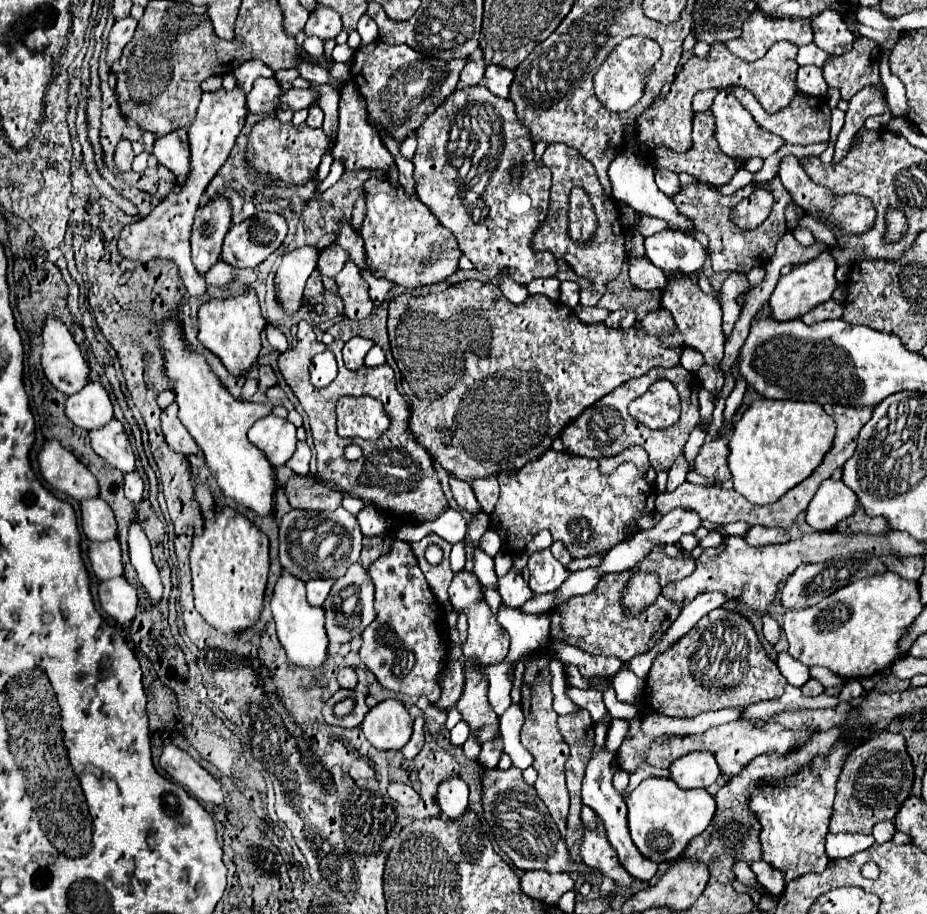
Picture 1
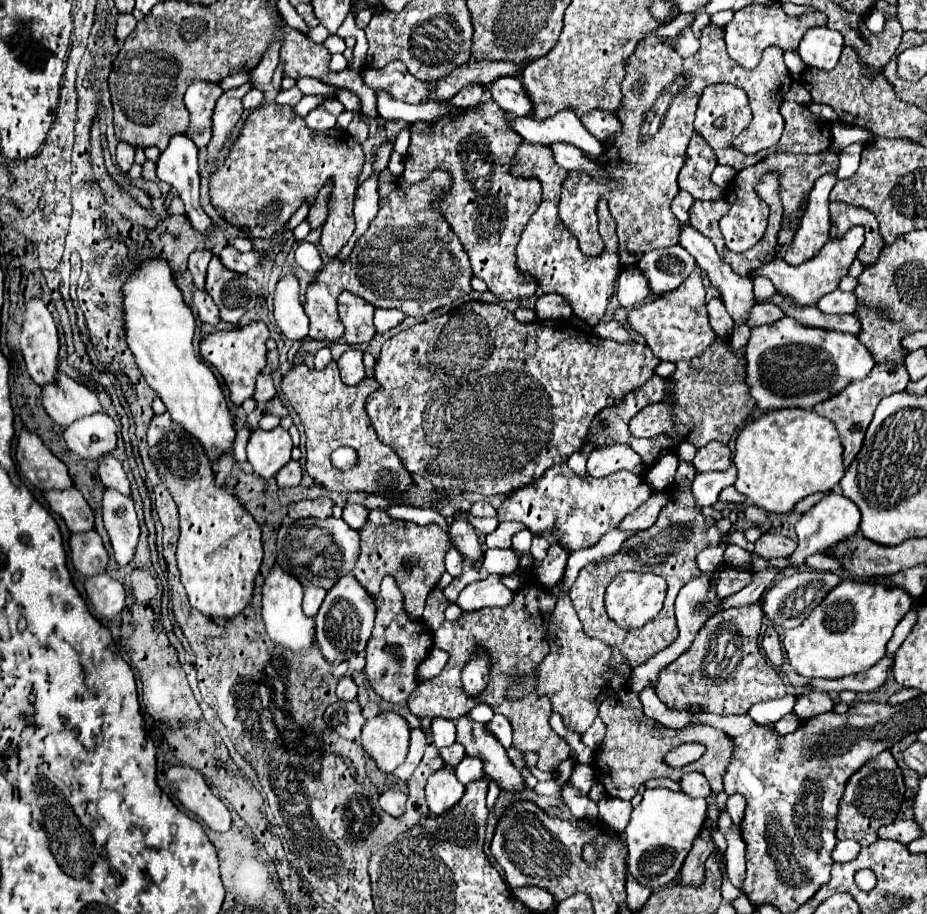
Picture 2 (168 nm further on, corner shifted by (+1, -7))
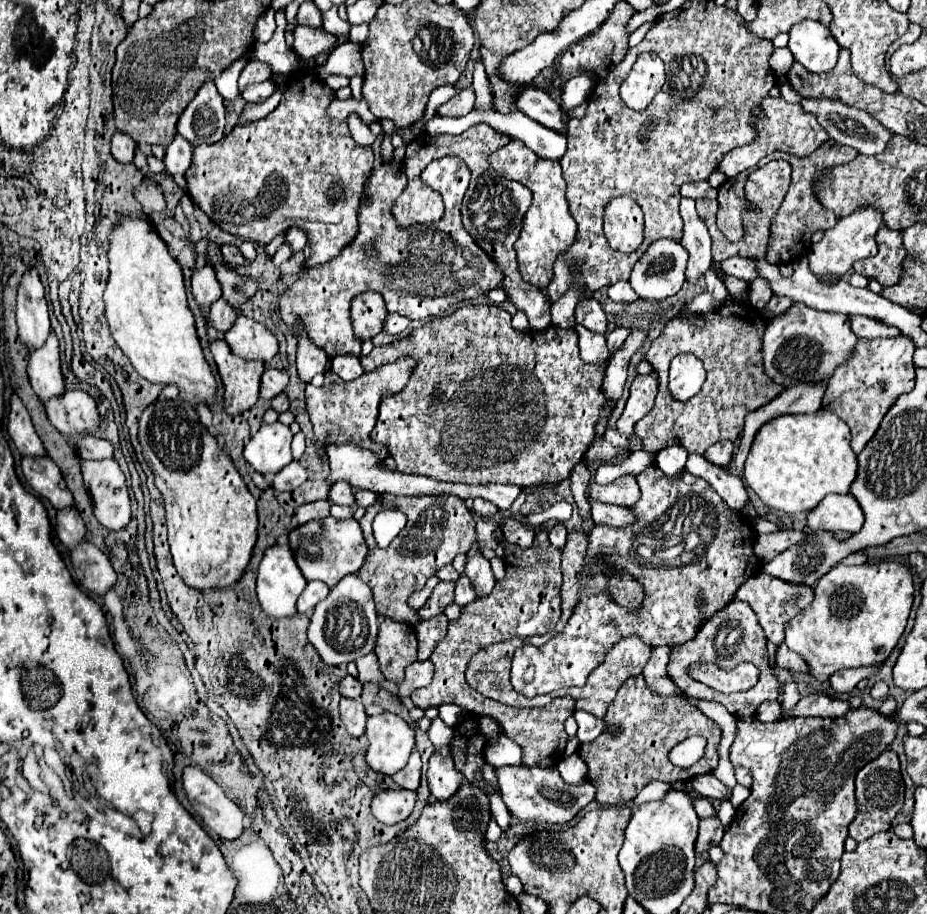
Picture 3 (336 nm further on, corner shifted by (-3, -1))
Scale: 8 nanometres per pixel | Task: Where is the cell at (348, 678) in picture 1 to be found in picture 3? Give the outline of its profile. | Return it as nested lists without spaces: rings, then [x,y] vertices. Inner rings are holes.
[[[353,675],[343,677],[343,681],[341,681],[341,695],[343,697],[359,699],[361,697],[361,689],[363,689],[363,683],[357,677],[353,677]]]

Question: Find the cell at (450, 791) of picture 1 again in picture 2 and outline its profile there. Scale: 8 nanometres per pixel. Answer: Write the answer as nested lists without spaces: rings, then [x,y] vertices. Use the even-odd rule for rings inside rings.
[[[445,765],[441,771],[435,771],[425,785],[425,795],[427,795],[427,805],[433,815],[441,815],[447,809],[451,809],[463,795],[465,787],[457,781],[455,771]]]

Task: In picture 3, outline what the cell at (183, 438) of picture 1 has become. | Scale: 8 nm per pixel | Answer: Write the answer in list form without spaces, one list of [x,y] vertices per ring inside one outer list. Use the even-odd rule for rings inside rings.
[[[157,399],[153,405],[149,405],[149,409],[145,409],[139,421],[139,441],[143,445],[143,457],[153,469],[155,485],[165,499],[169,547],[177,573],[189,587],[197,591],[235,587],[249,565],[257,541],[259,521],[255,497],[245,487],[231,457],[201,425],[197,411],[191,405],[185,405],[181,399]]]

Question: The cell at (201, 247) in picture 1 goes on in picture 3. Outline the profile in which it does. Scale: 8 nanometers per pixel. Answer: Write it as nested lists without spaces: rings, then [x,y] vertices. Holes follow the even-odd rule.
[[[207,263],[199,269],[195,269],[191,279],[191,291],[203,311],[203,317],[209,313],[209,305],[221,297],[221,287],[217,283],[217,277],[213,273],[213,267]]]

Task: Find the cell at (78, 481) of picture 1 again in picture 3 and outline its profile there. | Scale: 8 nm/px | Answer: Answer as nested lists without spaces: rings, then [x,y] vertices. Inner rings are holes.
[[[17,395],[11,397],[9,415],[7,415],[7,433],[23,457],[25,455],[27,457],[47,457],[45,445],[41,437],[37,435],[31,423],[31,417]]]

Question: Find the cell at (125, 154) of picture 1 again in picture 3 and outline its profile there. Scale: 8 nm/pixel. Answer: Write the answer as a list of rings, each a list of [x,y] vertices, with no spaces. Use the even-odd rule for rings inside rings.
[[[115,133],[111,139],[111,153],[119,163],[133,163],[135,157],[135,141],[125,133]]]

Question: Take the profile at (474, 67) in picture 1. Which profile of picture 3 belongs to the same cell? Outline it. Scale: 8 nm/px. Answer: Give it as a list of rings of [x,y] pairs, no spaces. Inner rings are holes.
[[[467,87],[467,89],[461,89],[445,105],[441,105],[437,109],[437,115],[443,115],[443,117],[461,117],[461,115],[467,115],[473,109],[473,103],[475,103],[475,91],[473,91],[473,87]]]

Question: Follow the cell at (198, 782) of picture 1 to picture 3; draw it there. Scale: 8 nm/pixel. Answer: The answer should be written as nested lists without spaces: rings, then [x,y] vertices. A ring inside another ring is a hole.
[[[199,767],[183,769],[183,789],[203,823],[223,839],[237,839],[247,827],[245,813]]]

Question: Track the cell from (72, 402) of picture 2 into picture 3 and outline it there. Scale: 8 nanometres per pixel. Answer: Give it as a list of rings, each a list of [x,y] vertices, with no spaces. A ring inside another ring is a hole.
[[[55,333],[49,335],[49,341],[37,351],[29,355],[29,379],[33,385],[35,395],[41,401],[49,401],[51,397],[65,395],[65,377],[61,373],[61,357],[57,353],[57,337]]]

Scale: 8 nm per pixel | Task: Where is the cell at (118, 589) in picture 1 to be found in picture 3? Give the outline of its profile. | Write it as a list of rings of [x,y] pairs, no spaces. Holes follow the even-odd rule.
[[[89,541],[81,543],[77,549],[71,551],[71,563],[77,581],[91,593],[103,597],[105,591],[113,589],[117,583],[117,573],[113,571],[107,555]]]

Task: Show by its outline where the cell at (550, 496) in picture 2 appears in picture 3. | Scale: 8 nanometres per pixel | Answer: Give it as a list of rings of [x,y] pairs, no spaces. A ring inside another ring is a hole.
[[[633,475],[619,477],[609,485],[593,483],[589,489],[589,499],[601,501],[601,503],[611,503],[611,505],[633,507],[639,497],[641,497],[641,489],[639,489]]]

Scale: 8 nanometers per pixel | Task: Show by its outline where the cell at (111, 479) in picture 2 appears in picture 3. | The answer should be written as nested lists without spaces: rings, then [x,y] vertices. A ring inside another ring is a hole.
[[[81,437],[79,443],[79,453],[83,459],[93,461],[93,459],[113,459],[113,445],[109,441],[97,439],[97,437]]]

